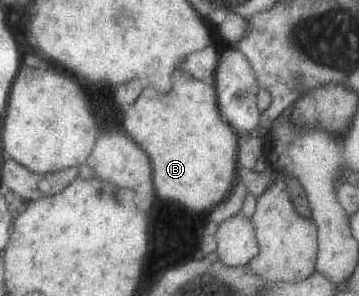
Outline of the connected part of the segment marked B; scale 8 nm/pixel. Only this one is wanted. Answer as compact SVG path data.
M182 69L174 73L172 81L173 87L169 93L159 93L153 87L147 87L133 105L122 105L123 126L134 141L139 141L139 145L151 153L154 190L159 193L159 197L177 199L191 207L191 210L209 212L221 201L228 200L235 168L239 167L240 135L223 119L214 85L191 79L191 75Z

